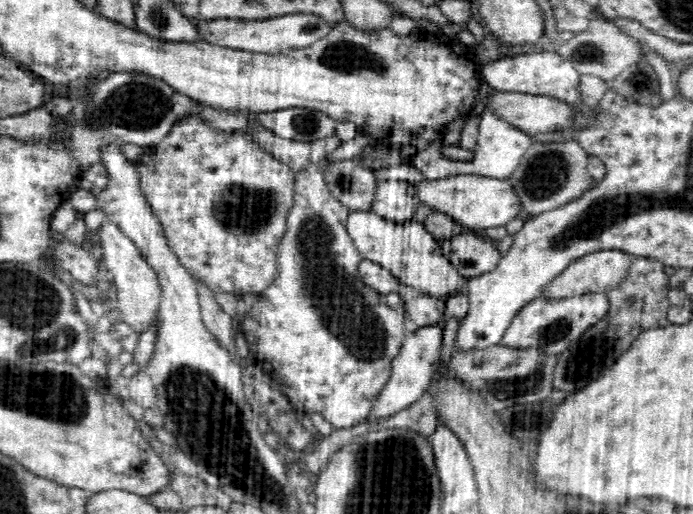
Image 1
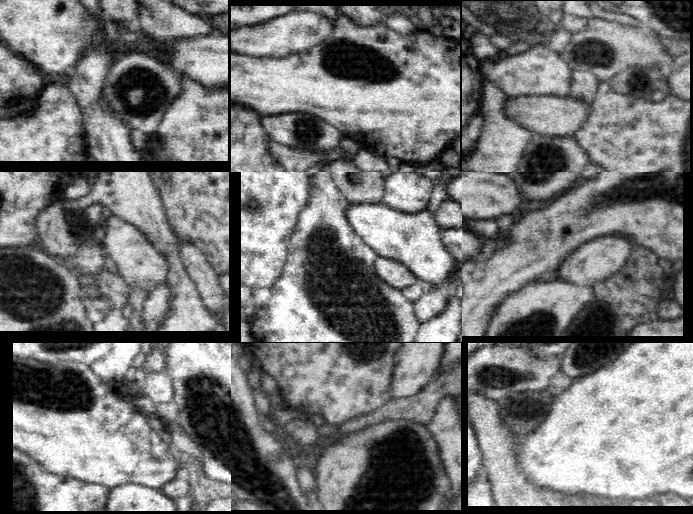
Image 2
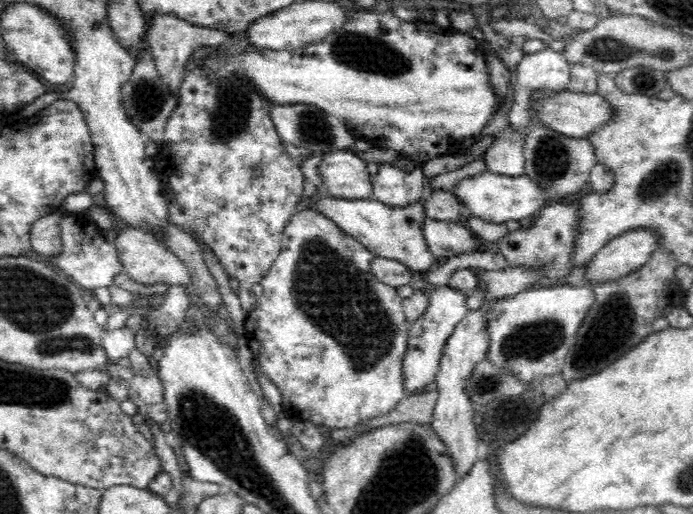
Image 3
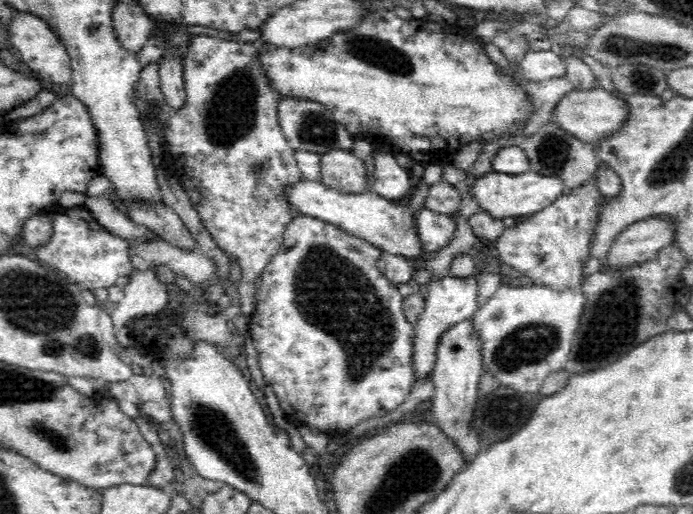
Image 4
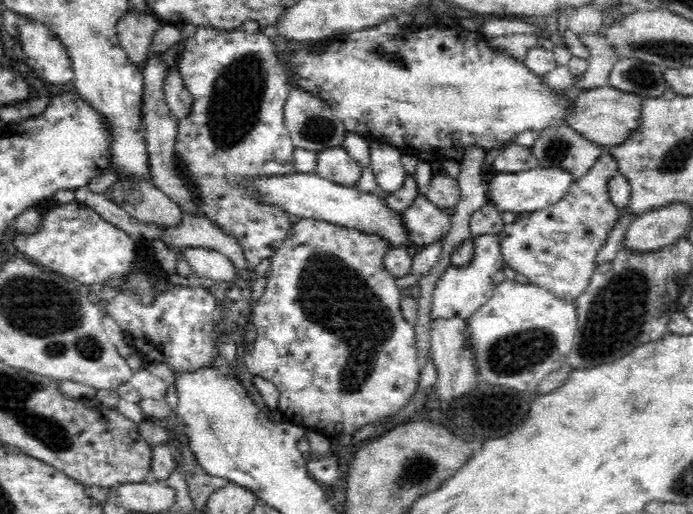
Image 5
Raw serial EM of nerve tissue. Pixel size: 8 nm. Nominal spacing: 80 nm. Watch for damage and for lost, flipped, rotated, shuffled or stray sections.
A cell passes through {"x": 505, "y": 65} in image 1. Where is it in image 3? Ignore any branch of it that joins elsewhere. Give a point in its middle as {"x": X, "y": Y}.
{"x": 548, "y": 70}

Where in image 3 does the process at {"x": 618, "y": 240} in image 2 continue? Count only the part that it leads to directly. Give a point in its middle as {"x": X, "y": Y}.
{"x": 627, "y": 253}

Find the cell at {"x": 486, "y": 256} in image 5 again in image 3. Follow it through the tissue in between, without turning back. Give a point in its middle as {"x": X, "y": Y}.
{"x": 447, "y": 308}

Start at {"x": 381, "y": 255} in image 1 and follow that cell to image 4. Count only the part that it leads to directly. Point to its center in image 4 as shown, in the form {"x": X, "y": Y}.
{"x": 394, "y": 230}

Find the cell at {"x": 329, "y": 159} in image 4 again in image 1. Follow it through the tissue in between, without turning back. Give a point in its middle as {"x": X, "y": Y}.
{"x": 354, "y": 186}

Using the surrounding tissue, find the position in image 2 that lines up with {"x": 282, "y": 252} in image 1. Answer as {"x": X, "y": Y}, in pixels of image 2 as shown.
{"x": 292, "y": 250}

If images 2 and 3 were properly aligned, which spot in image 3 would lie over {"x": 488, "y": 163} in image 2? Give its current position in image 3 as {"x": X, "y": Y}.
{"x": 492, "y": 163}

